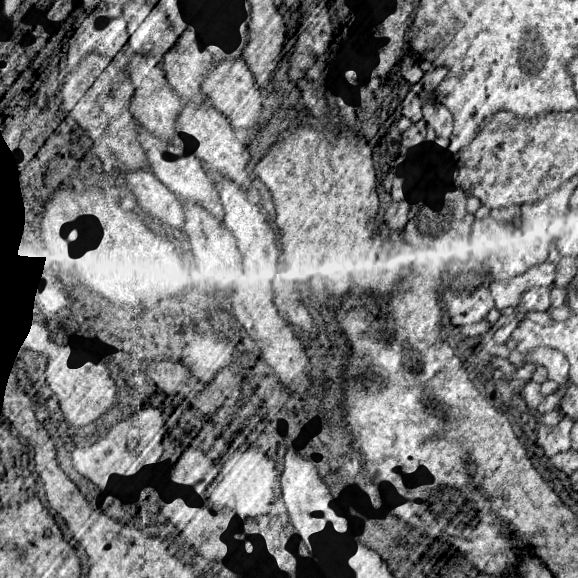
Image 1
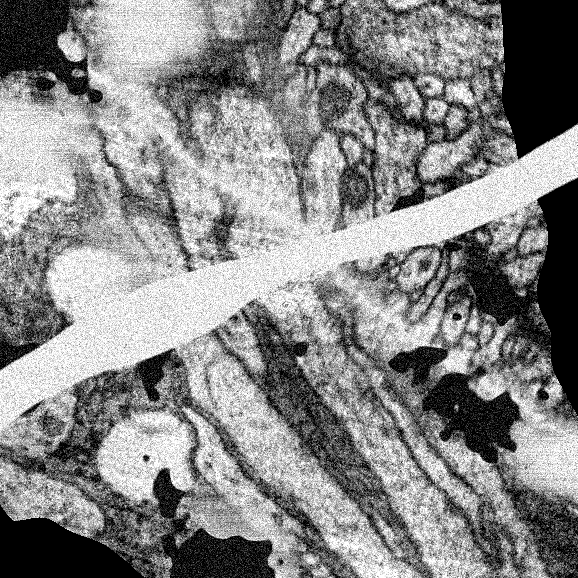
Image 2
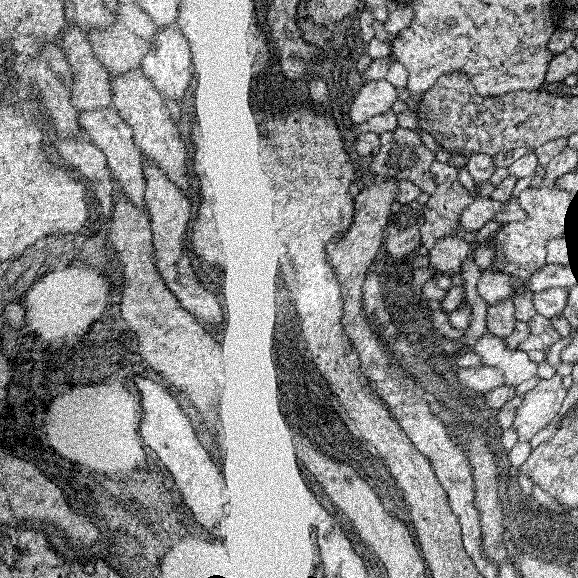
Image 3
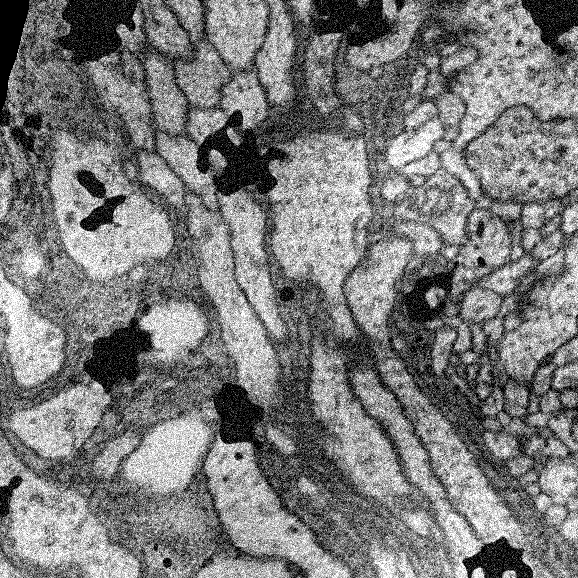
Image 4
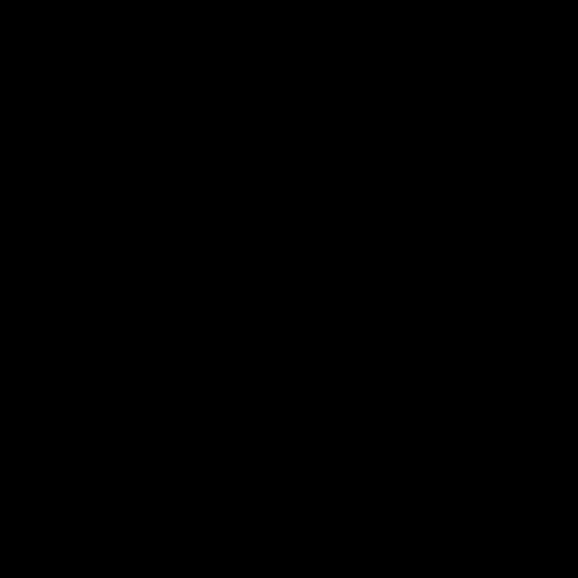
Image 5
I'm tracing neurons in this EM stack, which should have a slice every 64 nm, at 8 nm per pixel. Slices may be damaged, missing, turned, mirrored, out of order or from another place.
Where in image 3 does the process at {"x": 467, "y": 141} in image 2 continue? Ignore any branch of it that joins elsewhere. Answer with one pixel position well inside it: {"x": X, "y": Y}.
{"x": 478, "y": 216}

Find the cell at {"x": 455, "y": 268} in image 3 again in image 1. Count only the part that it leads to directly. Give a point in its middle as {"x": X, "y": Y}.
{"x": 536, "y": 300}

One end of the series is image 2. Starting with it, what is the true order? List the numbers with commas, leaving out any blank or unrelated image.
2, 3, 4, 1

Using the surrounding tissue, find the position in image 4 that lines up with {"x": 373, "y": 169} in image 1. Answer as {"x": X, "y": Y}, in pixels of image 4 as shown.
{"x": 364, "y": 147}

